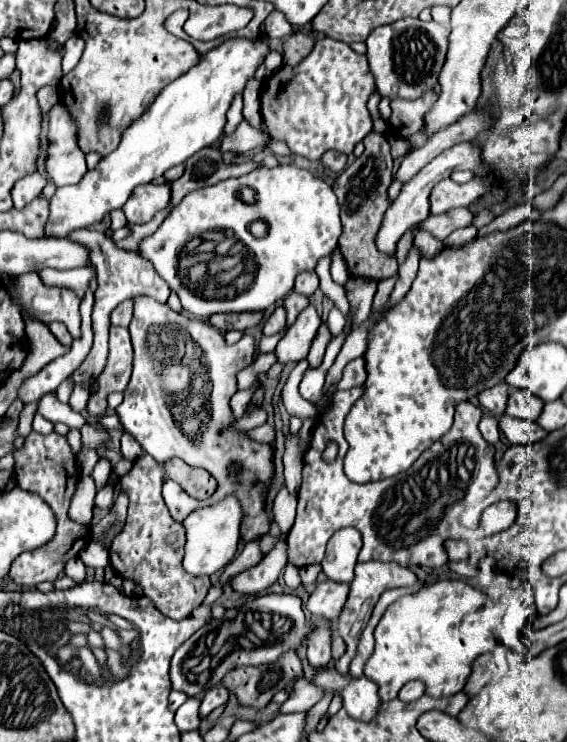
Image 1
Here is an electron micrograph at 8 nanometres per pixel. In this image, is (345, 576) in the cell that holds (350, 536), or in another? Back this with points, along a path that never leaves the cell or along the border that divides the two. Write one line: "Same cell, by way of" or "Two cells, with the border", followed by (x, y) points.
Same cell, by way of (347, 562), (349, 570)

